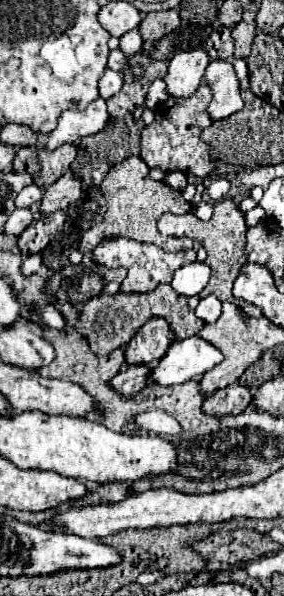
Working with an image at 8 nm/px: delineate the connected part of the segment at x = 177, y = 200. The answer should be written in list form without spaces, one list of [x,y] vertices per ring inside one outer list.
[[[130,156],[126,160],[122,160],[120,164],[112,166],[106,174],[106,178],[100,184],[100,190],[106,198],[108,210],[104,214],[104,220],[96,226],[92,226],[88,232],[84,232],[82,242],[80,242],[80,250],[84,252],[84,260],[82,264],[88,266],[90,270],[98,272],[98,264],[92,260],[92,250],[94,246],[106,242],[106,238],[130,238],[136,242],[150,242],[156,244],[164,250],[186,250],[192,248],[192,240],[178,240],[178,238],[170,238],[170,236],[162,236],[156,228],[156,222],[162,214],[172,212],[172,214],[188,214],[190,212],[190,202],[186,202],[180,194],[180,190],[170,188],[164,182],[156,182],[150,178],[148,174],[148,166],[142,162],[140,156]]]

